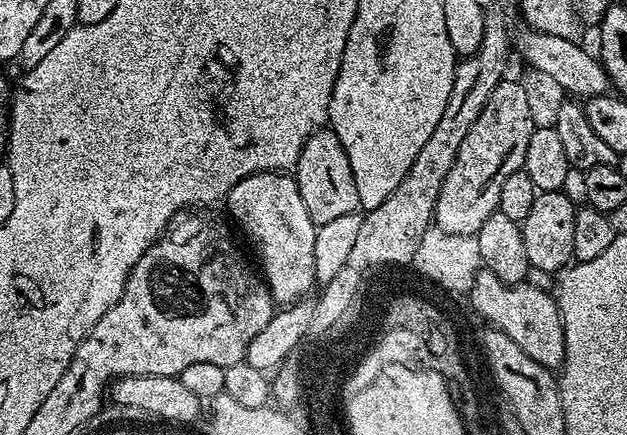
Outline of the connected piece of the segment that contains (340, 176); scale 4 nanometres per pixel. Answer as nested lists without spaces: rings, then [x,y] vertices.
[[[330,129],[315,131],[306,141],[294,168],[298,193],[306,205],[306,213],[321,225],[338,217],[355,212],[360,207],[358,185],[354,185],[354,173],[350,173],[350,157],[342,149],[342,141]]]

